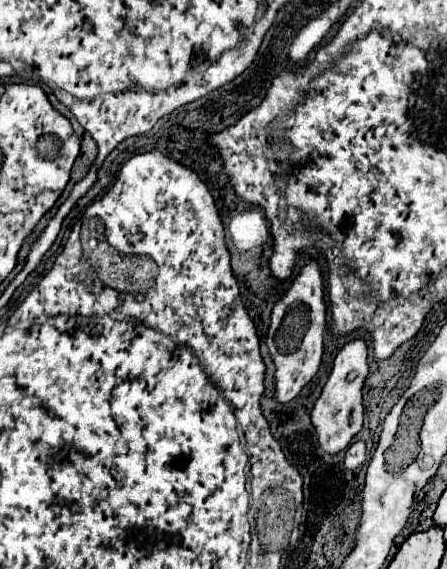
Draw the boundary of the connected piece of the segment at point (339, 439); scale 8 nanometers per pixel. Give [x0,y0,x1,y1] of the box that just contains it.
[311,339,369,455]

